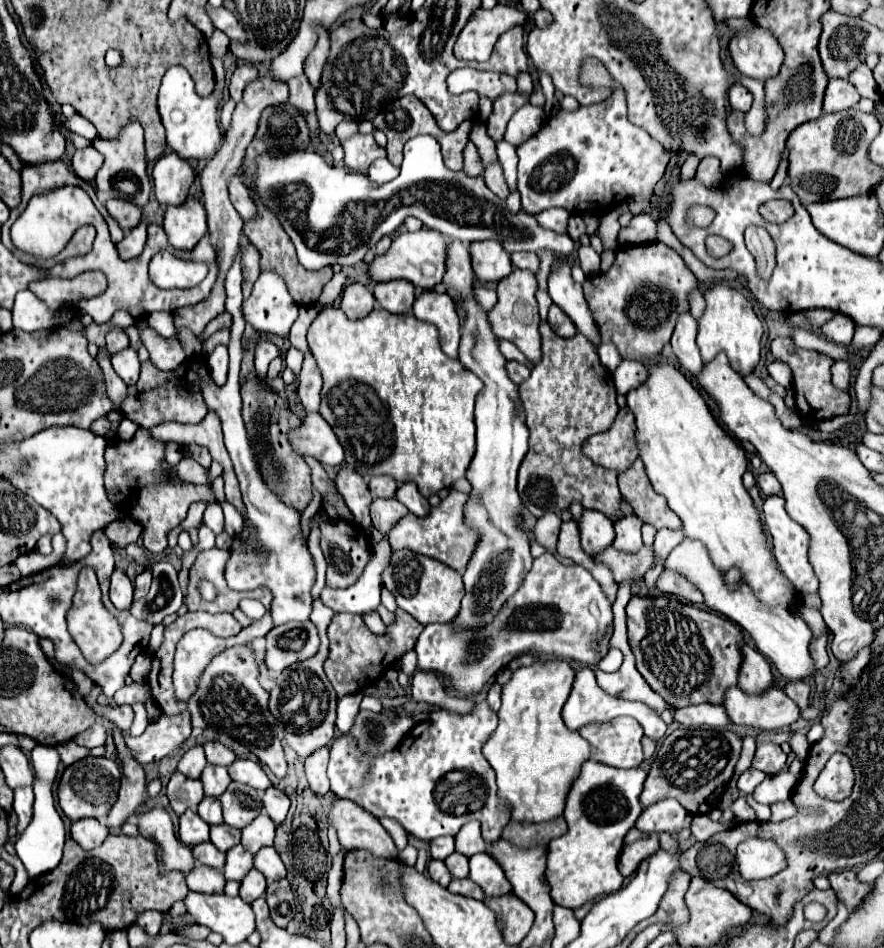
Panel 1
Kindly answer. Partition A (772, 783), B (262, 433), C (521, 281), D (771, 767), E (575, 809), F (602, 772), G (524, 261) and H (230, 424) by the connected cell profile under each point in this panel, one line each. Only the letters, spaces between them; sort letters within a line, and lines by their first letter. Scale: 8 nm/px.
A
B
C
D
E F
G
H

